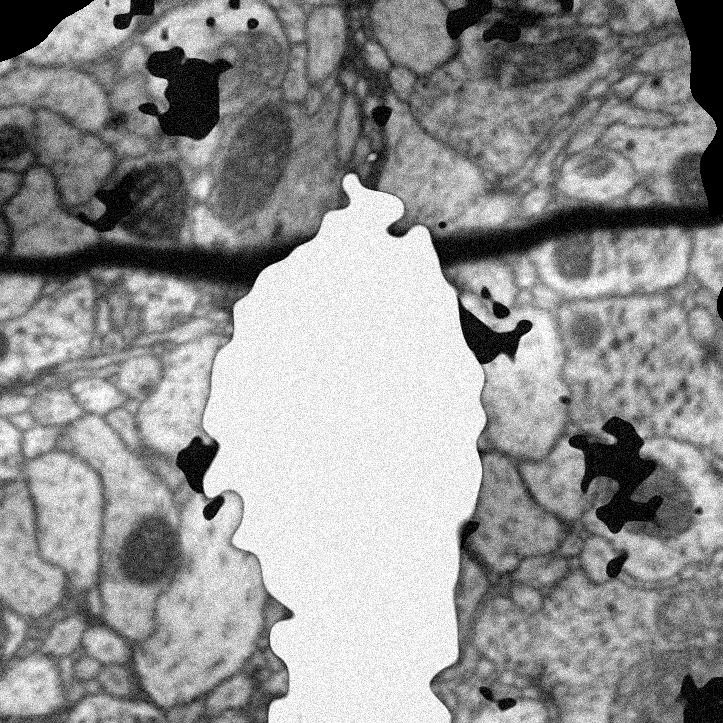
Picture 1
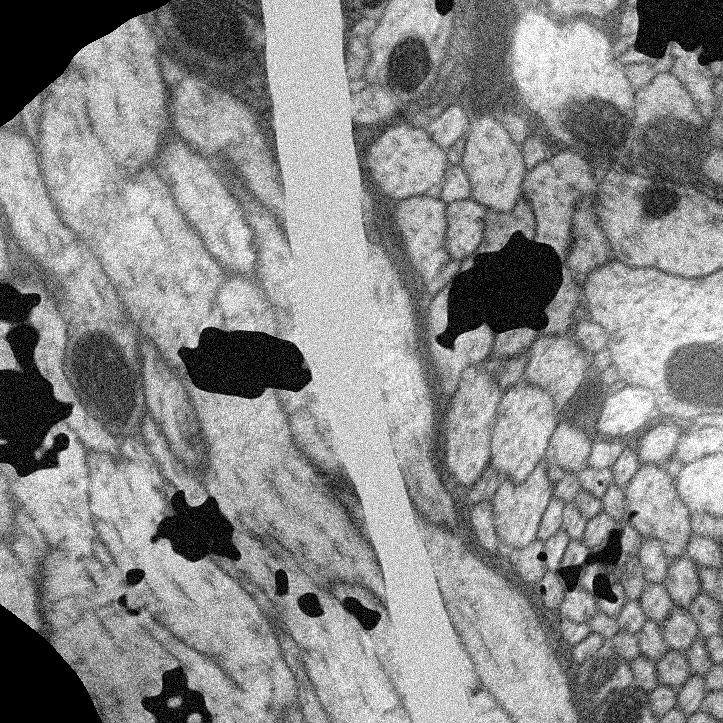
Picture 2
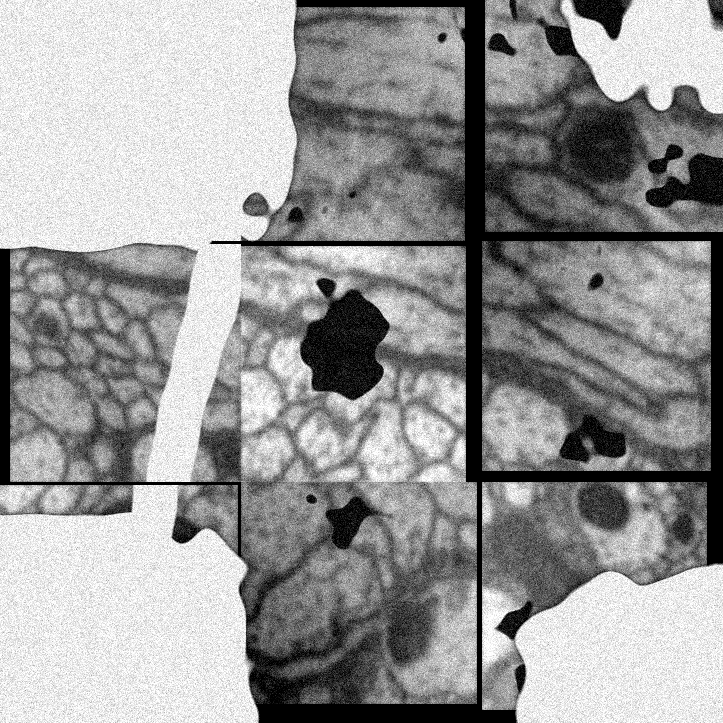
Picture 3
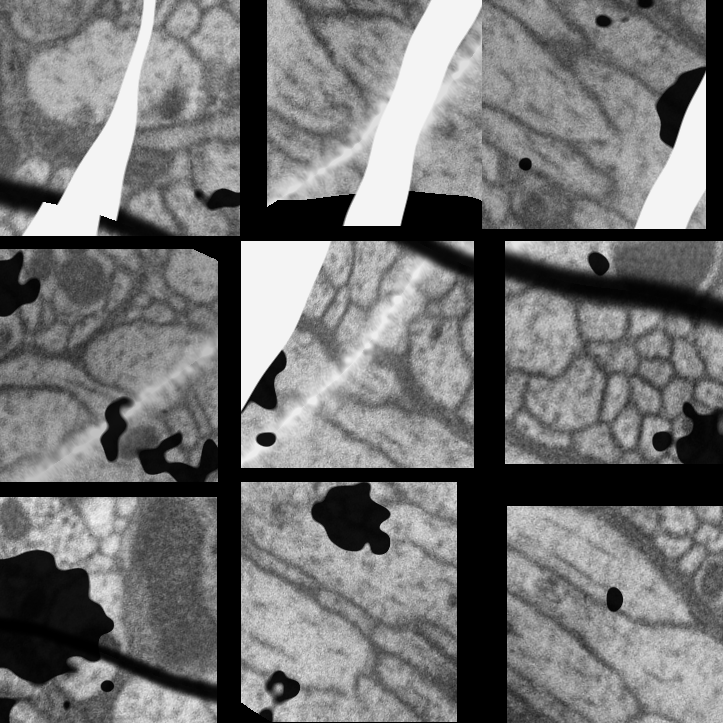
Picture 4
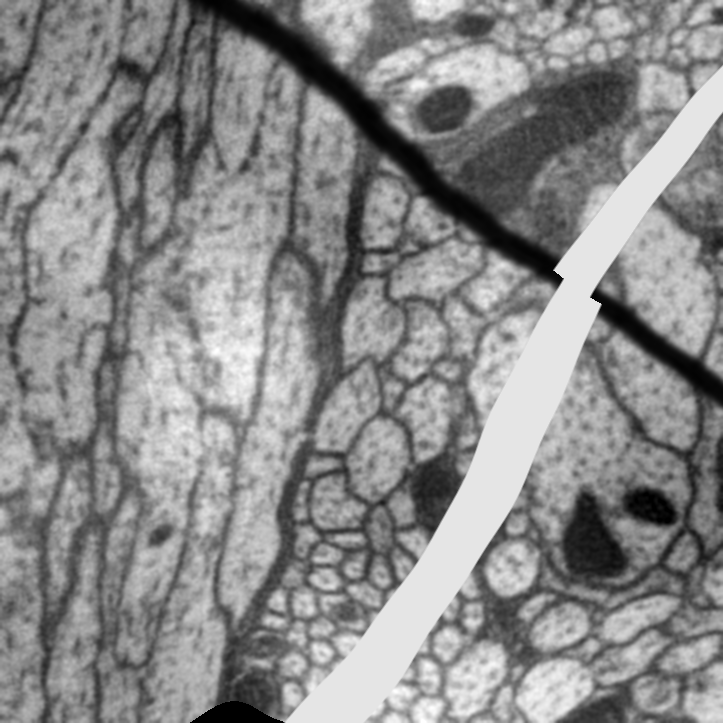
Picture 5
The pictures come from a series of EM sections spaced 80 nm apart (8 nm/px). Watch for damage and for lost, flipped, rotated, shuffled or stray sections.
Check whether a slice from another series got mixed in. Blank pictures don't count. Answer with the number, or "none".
1

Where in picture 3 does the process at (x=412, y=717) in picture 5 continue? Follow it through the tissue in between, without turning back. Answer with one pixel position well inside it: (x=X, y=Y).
(x=17, y=358)

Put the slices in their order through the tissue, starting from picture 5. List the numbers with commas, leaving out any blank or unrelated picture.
5, 4, 3, 2

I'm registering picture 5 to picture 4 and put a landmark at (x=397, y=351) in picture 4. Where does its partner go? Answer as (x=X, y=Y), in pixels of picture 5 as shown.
(x=347, y=359)

